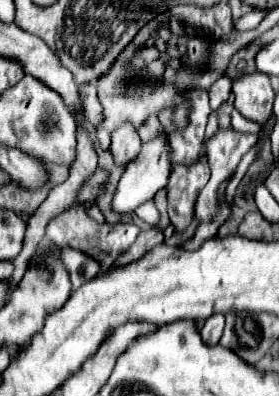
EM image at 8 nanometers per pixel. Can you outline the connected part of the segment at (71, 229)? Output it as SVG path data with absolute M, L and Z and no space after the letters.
M71 207L71 209L63 211L61 215L57 215L55 219L51 219L49 225L47 225L47 239L53 245L71 247L71 249L83 251L85 255L91 255L95 261L99 261L103 271L109 271L109 267L115 263L115 259L133 245L137 235L139 235L139 227L137 225L133 225L133 223L115 223L115 225L103 223L101 225L101 223L95 223L85 213L83 207Z

